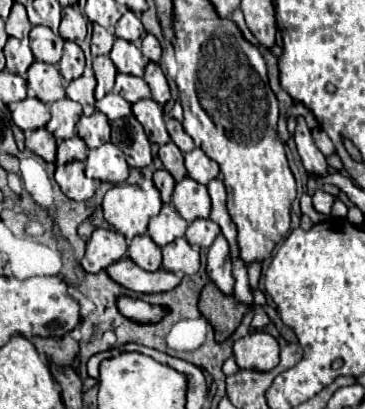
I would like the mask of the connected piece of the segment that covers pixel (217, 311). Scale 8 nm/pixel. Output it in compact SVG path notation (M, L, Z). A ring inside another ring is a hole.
M207 283L199 297L199 309L205 319L211 321L215 327L215 339L223 341L233 335L237 325L241 323L243 315L253 309L253 305L239 303L233 295L223 295L215 283Z

